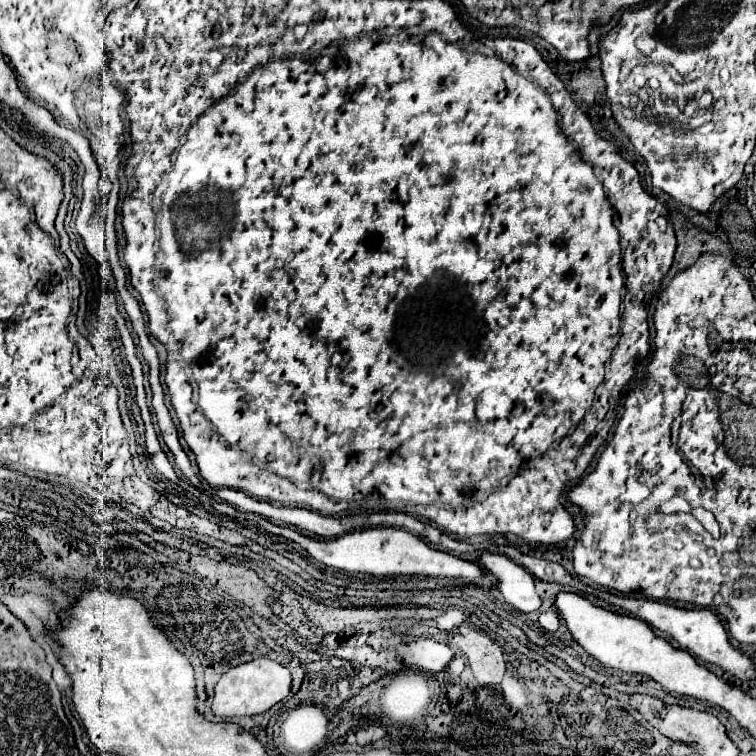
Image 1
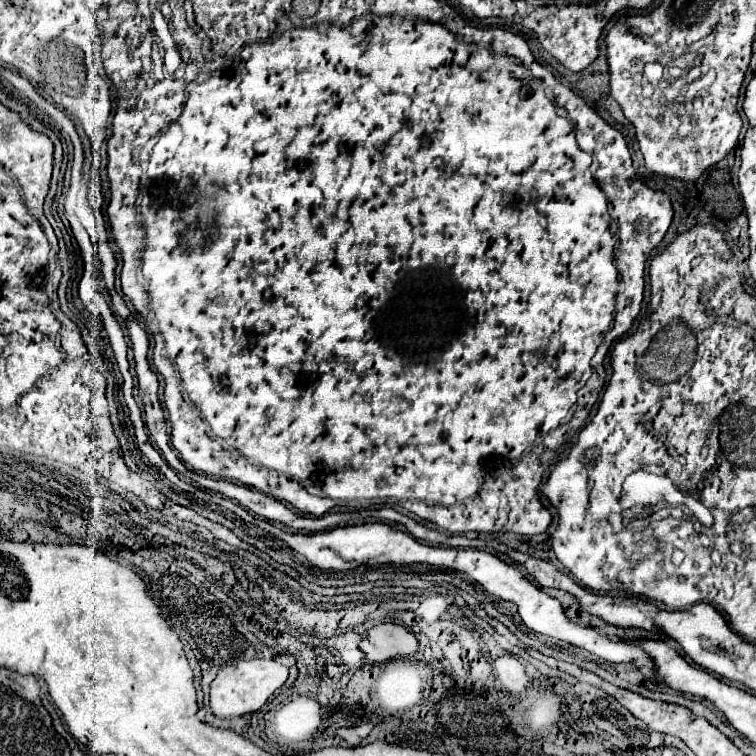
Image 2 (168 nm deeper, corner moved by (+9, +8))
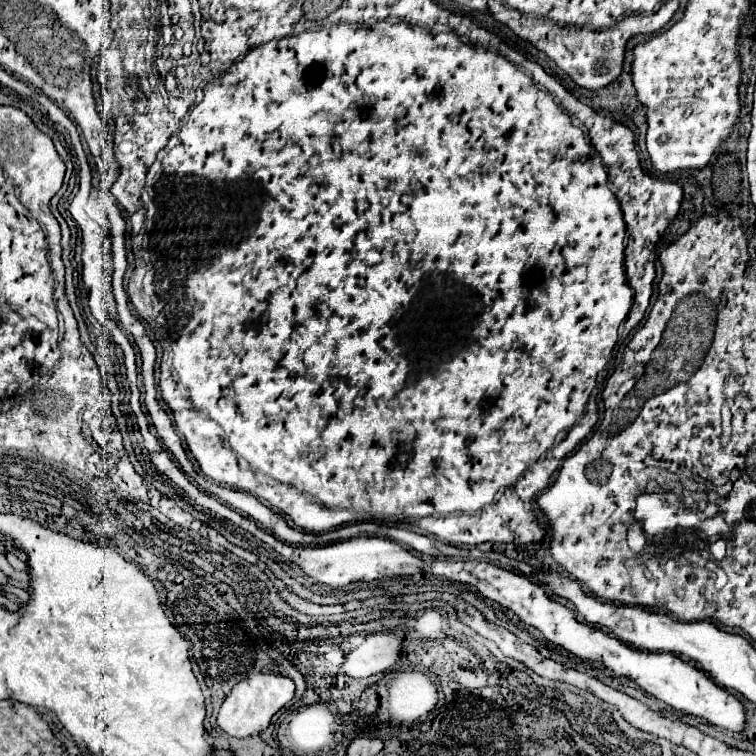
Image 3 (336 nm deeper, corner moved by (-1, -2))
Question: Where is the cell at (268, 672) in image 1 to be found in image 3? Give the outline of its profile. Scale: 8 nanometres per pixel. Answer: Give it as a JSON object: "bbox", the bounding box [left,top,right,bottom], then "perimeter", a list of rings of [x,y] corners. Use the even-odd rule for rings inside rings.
{"bbox":[216,674,294,738],"perimeter":[[[254,674],[250,678],[244,678],[230,690],[218,712],[216,722],[226,734],[234,738],[248,738],[260,734],[262,730],[268,728],[272,716],[292,700],[292,696],[294,696],[294,682],[290,678],[280,674]]]}

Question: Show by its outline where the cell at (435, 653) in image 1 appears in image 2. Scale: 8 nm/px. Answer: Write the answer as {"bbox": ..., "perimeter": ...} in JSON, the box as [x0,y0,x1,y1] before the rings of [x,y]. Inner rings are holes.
{"bbox":[360,622,418,664],"perimeter":[[[386,622],[366,630],[360,642],[360,650],[364,652],[366,662],[382,664],[394,658],[412,656],[418,650],[418,640],[406,628]]]}

